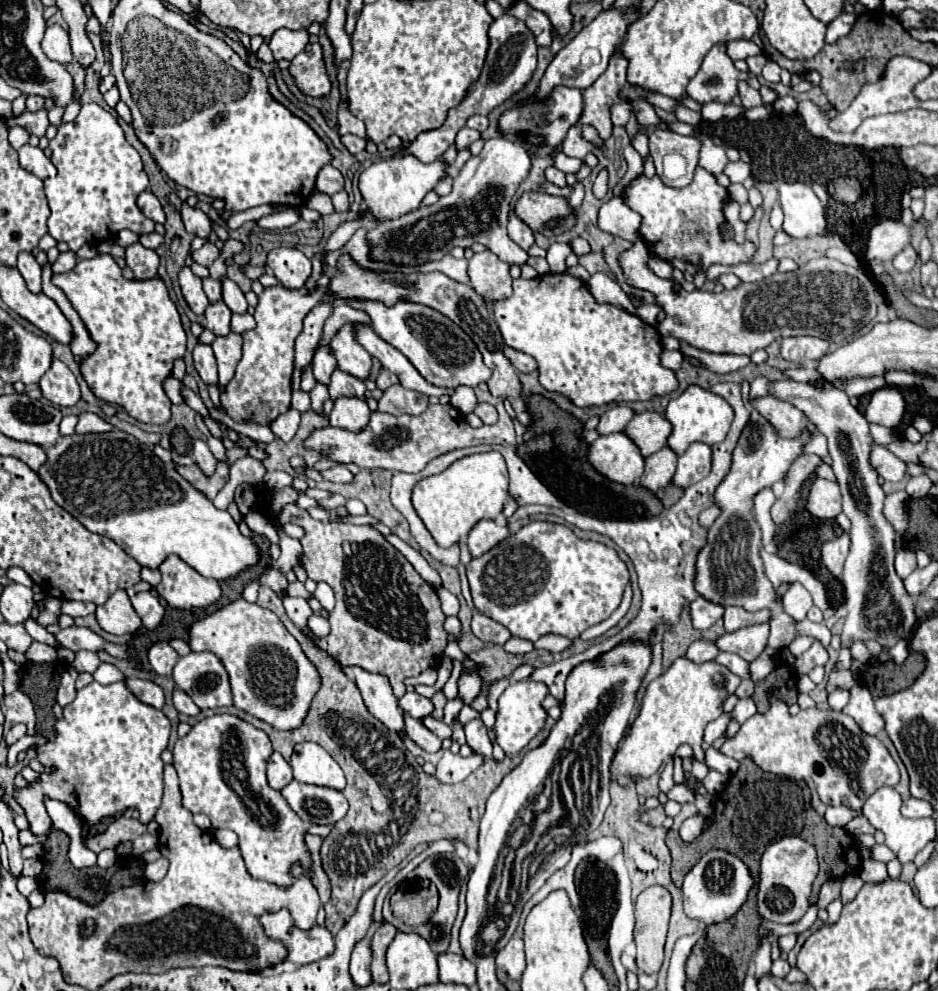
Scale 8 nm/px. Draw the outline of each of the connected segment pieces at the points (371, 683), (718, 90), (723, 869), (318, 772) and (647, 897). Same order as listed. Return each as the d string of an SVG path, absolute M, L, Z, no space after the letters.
M357 665L347 667L347 671L351 673L351 679L357 683L371 715L383 721L387 729L399 733L403 729L403 713L397 705L397 697L391 693L391 683L387 681L387 677L379 673L367 673Z
M717 43L705 55L697 75L689 81L687 95L699 105L711 101L731 101L733 95L737 95L737 81L746 81L754 76L751 71L737 71L725 53L725 45Z
M713 849L699 859L699 863L687 873L683 881L681 891L683 891L685 913L687 917L699 919L705 925L725 921L745 903L751 887L753 887L753 879L749 875L747 865L727 851Z
M311 741L295 745L291 755L291 769L293 779L301 783L333 787L339 791L345 787L345 775L337 761L321 745Z
M651 885L635 901L635 943L637 967L643 973L657 973L663 963L663 945L671 915L671 895L661 885Z

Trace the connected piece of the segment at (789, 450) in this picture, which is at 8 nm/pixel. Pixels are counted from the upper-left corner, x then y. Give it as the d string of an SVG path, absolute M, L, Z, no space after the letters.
M751 411L751 421L743 429L739 443L733 451L733 465L729 475L715 491L715 503L721 507L721 515L713 523L707 535L707 545L697 557L697 579L695 589L707 601L727 605L739 605L743 609L769 609L771 626L767 647L784 648L795 639L795 621L783 611L781 599L777 599L775 589L763 575L763 561L759 557L761 529L753 519L753 495L775 481L783 479L793 459L801 455L801 449L809 435L803 431L797 439L781 439L775 429L757 413Z

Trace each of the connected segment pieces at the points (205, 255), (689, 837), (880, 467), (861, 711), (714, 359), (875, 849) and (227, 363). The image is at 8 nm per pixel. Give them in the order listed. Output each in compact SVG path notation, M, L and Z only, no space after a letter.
M207 241L199 251L193 251L193 261L201 263L205 267L209 267L217 257L219 257L219 249L211 241Z
M697 813L697 815L693 815L693 817L687 817L687 819L683 821L681 829L679 829L681 839L683 839L685 843L691 843L691 841L701 833L701 827L703 827L703 815L701 815L701 813Z
M873 445L871 465L877 469L879 477L887 481L899 481L905 477L905 463L881 445Z
M855 685L851 689L851 701L843 709L843 713L849 715L849 717L853 717L855 723L867 735L877 735L883 729L883 725L885 725L883 717L877 713L877 709L873 705L873 699L871 699L869 689L867 687L861 687L861 685Z
M681 343L681 351L699 363L703 363L709 371L717 374L727 374L746 367L750 362L750 357L735 354L717 354L701 351L697 347L691 347L687 343Z
M873 845L871 847L871 857L877 859L877 861L885 861L885 863L897 859L895 853L891 853L891 849L887 849L887 845Z
M229 333L227 337L217 337L211 347L219 365L219 385L225 387L225 383L233 377L237 361L241 357L241 335Z

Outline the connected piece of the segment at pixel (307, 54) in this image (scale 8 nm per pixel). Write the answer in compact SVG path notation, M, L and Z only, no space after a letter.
M309 43L303 53L299 53L291 65L289 73L301 93L309 97L327 97L331 93L331 79L325 69L323 47L319 43Z

